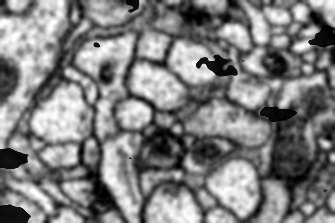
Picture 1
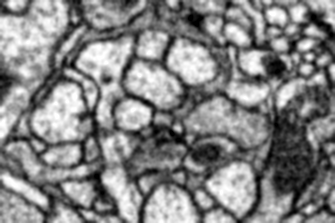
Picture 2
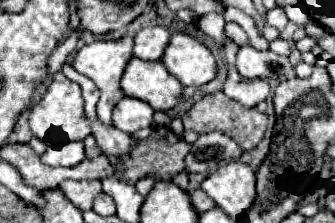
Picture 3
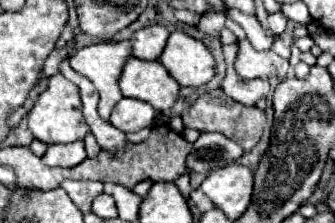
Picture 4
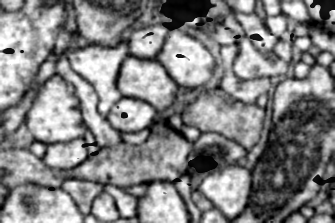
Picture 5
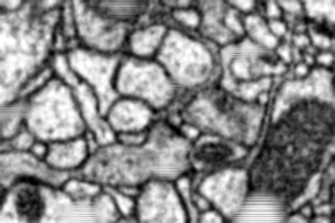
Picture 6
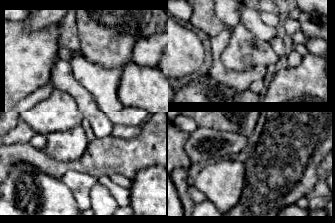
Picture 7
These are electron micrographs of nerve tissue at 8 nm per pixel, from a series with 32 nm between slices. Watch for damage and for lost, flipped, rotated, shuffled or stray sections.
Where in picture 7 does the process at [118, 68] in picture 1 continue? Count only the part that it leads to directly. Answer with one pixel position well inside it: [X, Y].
[104, 83]

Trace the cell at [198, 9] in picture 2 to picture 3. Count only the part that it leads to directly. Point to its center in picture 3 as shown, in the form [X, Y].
[197, 1]

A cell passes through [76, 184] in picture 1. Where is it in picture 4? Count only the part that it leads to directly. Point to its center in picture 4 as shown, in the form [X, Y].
[83, 193]

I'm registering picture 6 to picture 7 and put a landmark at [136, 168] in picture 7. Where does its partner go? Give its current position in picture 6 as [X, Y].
[138, 177]

